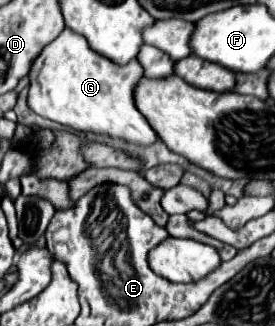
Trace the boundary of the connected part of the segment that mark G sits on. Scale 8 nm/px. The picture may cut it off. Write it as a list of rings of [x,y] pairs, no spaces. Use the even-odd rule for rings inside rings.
[[[64,29],[46,45],[46,49],[42,49],[34,59],[34,65],[30,65],[28,107],[40,117],[78,131],[106,133],[110,137],[122,137],[128,143],[150,145],[158,135],[134,105],[134,87],[142,75],[142,65],[136,59],[118,65],[104,55],[94,53],[82,35]]]

